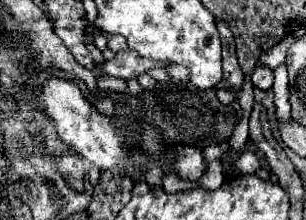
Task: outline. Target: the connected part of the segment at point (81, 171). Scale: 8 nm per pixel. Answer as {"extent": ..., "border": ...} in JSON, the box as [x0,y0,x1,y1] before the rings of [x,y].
{"extent":[56,154,86,192],"border":[[[62,154],[56,168],[58,168],[58,174],[64,178],[64,182],[72,190],[76,190],[76,192],[84,190],[86,166],[84,166],[84,158],[82,156],[78,156],[78,154]]]}

